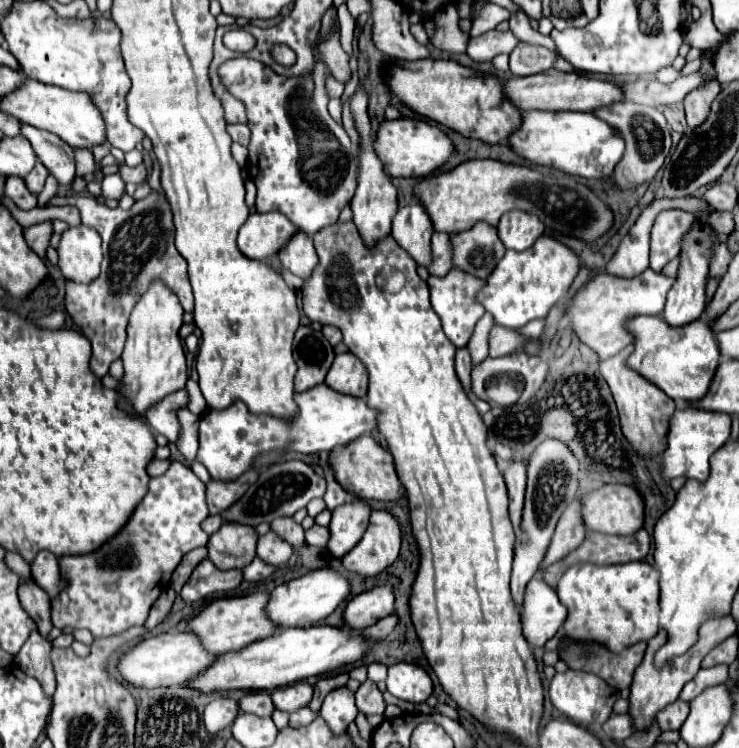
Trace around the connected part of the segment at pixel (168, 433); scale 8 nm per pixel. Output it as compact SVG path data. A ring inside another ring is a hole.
M186 390L182 392L174 392L170 396L166 396L164 400L156 402L152 408L148 408L148 424L164 434L170 442L176 442L178 440L178 432L180 432L180 424L176 420L176 410L186 406L188 402L188 394Z

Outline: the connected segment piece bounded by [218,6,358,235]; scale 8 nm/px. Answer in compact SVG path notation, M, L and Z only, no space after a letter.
M330 6L326 14L322 16L318 38L314 40L314 56L316 64L314 68L304 74L304 76L280 76L272 72L266 64L260 64L258 60L252 60L248 56L238 56L230 58L218 68L220 82L226 86L226 90L244 102L246 106L246 116L248 116L248 128L252 132L250 136L250 156L248 156L248 176L258 188L256 196L257 212L282 212L288 216L290 221L303 232L315 234L316 230L330 226L338 222L340 210L352 200L354 190L356 190L356 146L350 142L346 130L328 114L328 92L326 92L326 78L330 76L330 68L320 56L318 44L320 36L330 34L338 28L338 14L336 6Z

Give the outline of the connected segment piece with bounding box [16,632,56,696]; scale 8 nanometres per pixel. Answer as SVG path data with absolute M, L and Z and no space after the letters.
M30 632L26 644L16 654L16 664L24 674L40 682L46 696L52 696L56 688L56 678L52 672L52 664L48 662L48 650L52 650L52 646L38 632Z

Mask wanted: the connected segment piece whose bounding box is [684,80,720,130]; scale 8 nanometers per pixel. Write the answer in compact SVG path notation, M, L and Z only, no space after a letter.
M712 80L710 84L692 90L686 98L684 98L684 106L686 106L686 120L690 130L698 128L700 124L704 124L704 120L710 114L710 104L714 102L714 98L720 92L720 84L716 80Z

